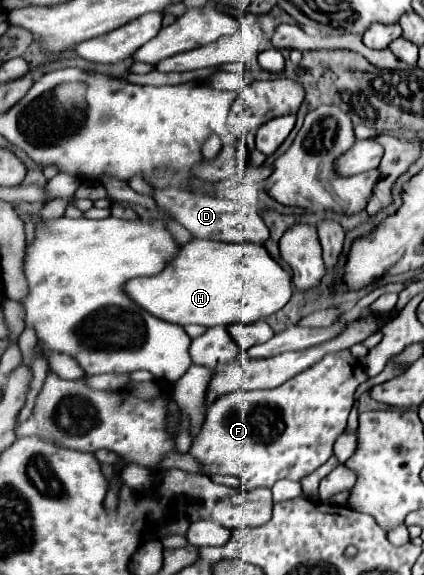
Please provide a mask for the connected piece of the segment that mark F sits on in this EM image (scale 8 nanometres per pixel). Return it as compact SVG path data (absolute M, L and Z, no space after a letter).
M338 350L336 354L326 354L320 362L310 366L306 372L296 374L282 386L270 390L224 394L208 406L206 420L190 446L190 454L202 464L202 472L206 476L238 476L244 484L244 490L252 490L258 486L272 488L272 484L280 478L300 480L332 456L332 446L336 438L344 432L348 414L354 406L354 392L364 380L368 380L368 376L364 374L364 368L358 364L352 352Z

